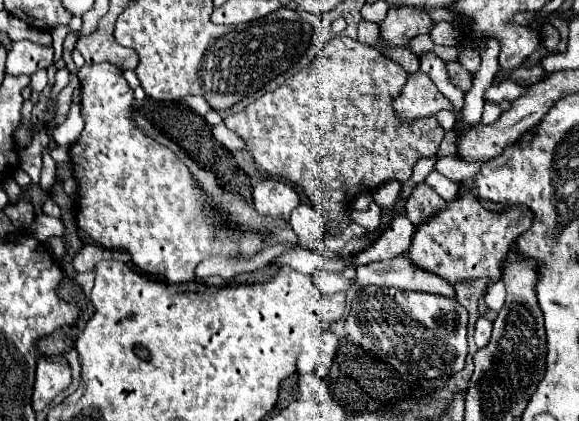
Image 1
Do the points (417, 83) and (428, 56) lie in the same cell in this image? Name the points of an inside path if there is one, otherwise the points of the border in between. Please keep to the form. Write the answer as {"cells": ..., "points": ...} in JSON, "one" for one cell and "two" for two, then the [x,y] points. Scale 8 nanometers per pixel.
{"cells":"two","points":[[420,70],[431,77],[439,91],[451,102],[451,105],[454,107],[453,111]]}

